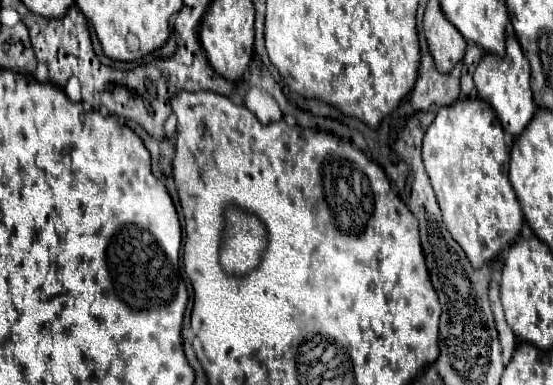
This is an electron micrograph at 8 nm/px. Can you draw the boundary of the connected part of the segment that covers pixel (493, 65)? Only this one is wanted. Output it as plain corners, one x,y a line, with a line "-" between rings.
508,35
506,39
504,57
498,57
492,53
484,55
484,59
478,63
474,71
474,85
478,89
478,95
498,113
498,119
502,121
504,131
518,137
518,133
522,133
522,129
526,129
526,125
530,123
530,117
534,117
536,103
530,91
530,65
514,35

